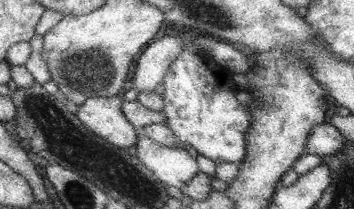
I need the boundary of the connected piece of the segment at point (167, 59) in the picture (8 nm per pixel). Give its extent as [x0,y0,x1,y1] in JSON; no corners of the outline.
[133,35,185,92]

